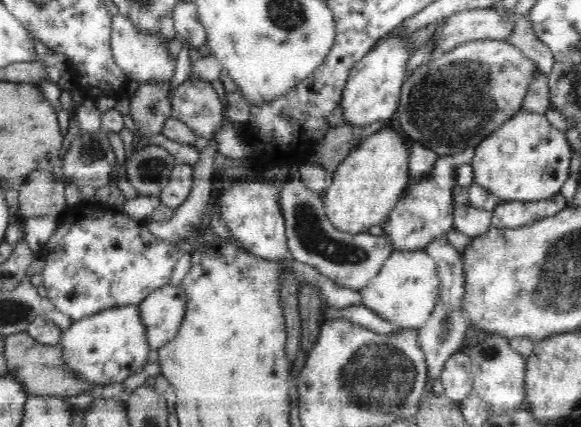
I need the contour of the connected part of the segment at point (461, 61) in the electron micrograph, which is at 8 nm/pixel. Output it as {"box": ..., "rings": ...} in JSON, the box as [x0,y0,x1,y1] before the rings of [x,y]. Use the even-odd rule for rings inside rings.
{"box":[394,40,537,156],"rings":[[[509,40],[461,43],[419,65],[405,78],[394,119],[410,143],[420,142],[439,156],[475,148],[521,109],[537,64]]]}

